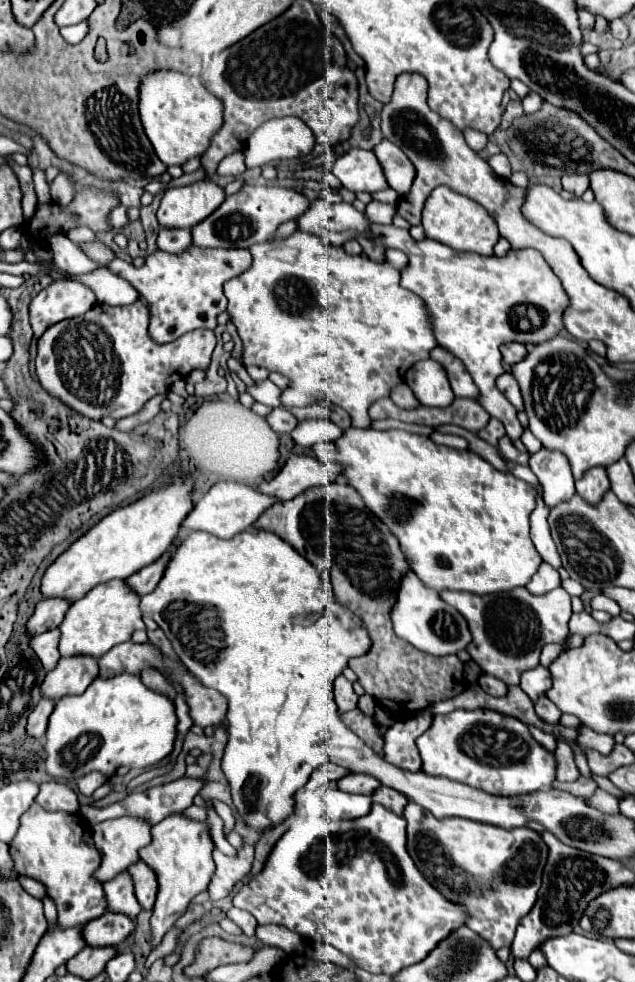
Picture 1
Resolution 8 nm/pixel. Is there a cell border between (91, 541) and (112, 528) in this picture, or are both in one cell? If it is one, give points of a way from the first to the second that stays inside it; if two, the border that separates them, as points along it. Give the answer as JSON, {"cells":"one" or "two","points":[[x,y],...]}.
{"cells":"one","points":[[91,540]]}

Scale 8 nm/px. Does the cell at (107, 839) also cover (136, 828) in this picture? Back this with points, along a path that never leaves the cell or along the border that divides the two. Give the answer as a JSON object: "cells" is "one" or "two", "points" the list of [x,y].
{"cells":"one","points":[[111,832]]}

